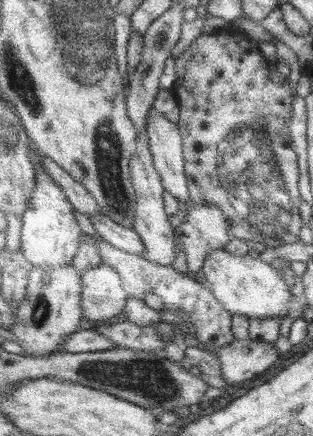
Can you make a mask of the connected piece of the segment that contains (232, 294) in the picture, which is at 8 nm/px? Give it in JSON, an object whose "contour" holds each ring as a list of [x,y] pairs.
{"contour":[[[223,248],[207,251],[202,274],[209,284],[208,289],[227,313],[239,314],[251,319],[284,319],[289,314],[292,294],[291,281],[269,266],[269,261],[253,258],[248,254],[236,256]]]}

